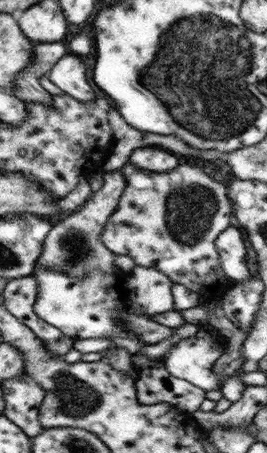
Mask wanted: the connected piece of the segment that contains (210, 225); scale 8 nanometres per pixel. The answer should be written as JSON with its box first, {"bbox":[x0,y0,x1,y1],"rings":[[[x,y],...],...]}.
{"bbox":[103,161,234,302],"rings":[[[128,161],[120,170],[123,172],[126,179],[125,190],[123,191],[122,197],[117,205],[117,209],[115,209],[114,213],[108,217],[108,220],[103,226],[103,245],[114,254],[128,255],[129,257],[132,257],[137,266],[151,267],[155,268],[157,271],[162,271],[165,275],[167,275],[167,277],[169,277],[169,279],[171,279],[171,281],[184,285],[187,289],[190,289],[193,293],[196,293],[201,298],[204,298],[207,302],[219,301],[224,291],[234,284],[233,280],[223,271],[219,252],[216,248],[216,239],[222,231],[225,231],[230,226],[231,213],[233,213],[232,203],[228,199],[228,193],[225,185],[222,185],[222,183],[217,182],[209,175],[203,173],[201,169],[191,167],[191,165],[181,165],[181,167],[177,167],[177,169],[169,171],[169,173],[167,173],[167,171],[165,173],[154,173],[139,169]]]}

